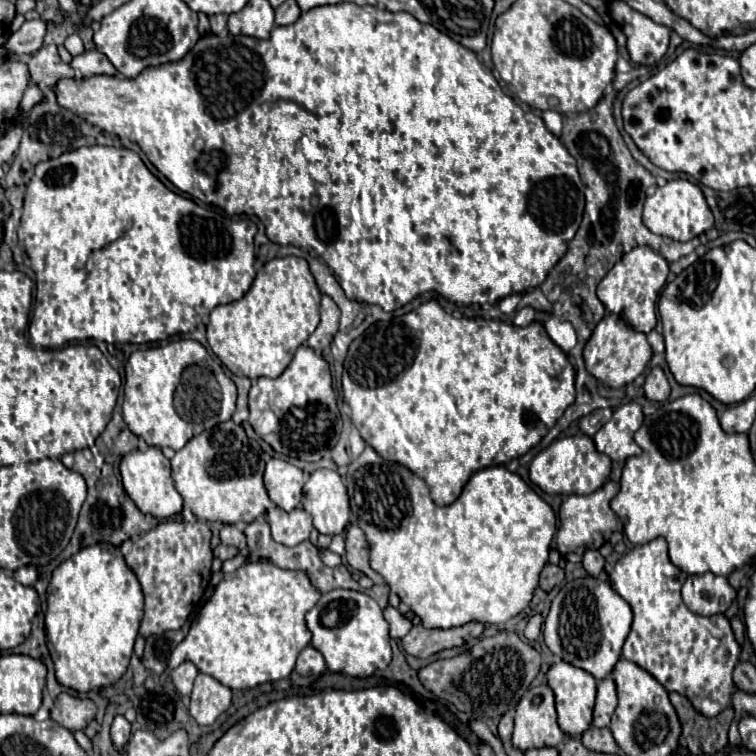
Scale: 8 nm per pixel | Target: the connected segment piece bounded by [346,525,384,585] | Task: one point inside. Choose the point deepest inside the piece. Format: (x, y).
(356, 547)

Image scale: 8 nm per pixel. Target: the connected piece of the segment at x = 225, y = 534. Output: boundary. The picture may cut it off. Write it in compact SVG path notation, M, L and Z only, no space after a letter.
M224 525L222 531L220 531L220 541L222 541L222 545L234 545L238 549L244 549L246 547L244 533L236 525Z

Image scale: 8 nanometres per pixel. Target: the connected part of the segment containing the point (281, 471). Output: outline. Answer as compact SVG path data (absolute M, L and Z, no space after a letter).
M270 459L264 471L264 485L270 499L278 507L282 507L284 511L292 511L300 505L302 499L304 473L282 459Z

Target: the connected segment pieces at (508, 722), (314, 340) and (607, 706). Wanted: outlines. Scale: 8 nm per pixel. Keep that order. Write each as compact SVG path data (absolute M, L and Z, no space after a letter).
M506 713L506 715L500 719L500 723L498 723L498 735L500 735L502 741L510 739L510 735L512 735L512 715L510 715L510 713Z
M324 295L322 297L322 309L320 309L320 323L316 327L316 331L308 337L308 347L312 347L314 351L322 351L324 347L328 347L338 331L338 321L340 321L340 309L338 305L332 301L332 297Z
M604 677L598 681L598 693L596 693L596 705L594 705L594 727L608 727L612 715L616 709L616 685L612 683L612 677Z

